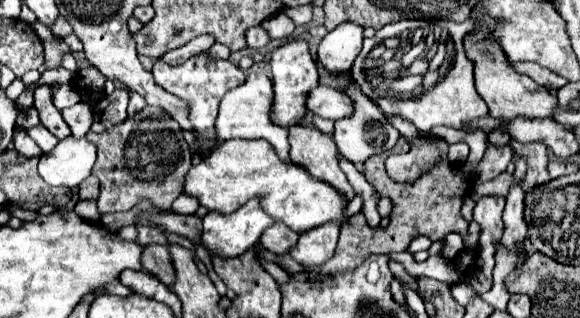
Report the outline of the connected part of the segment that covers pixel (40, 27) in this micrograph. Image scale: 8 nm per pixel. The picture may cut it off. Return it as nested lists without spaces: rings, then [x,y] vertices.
[[[34,22],[32,28],[36,30],[36,34],[40,36],[40,40],[42,40],[42,44],[44,44],[48,68],[58,68],[60,62],[62,62],[62,54],[70,52],[70,48],[68,48],[62,40],[56,42],[56,38],[54,38],[54,34],[50,32],[48,26],[44,26],[44,24],[40,24],[40,22]]]

